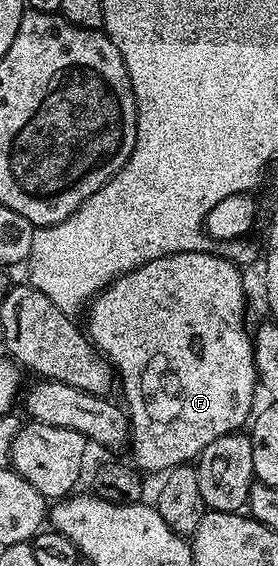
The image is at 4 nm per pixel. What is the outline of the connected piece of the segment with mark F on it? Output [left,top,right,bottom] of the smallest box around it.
[86,250,258,472]

